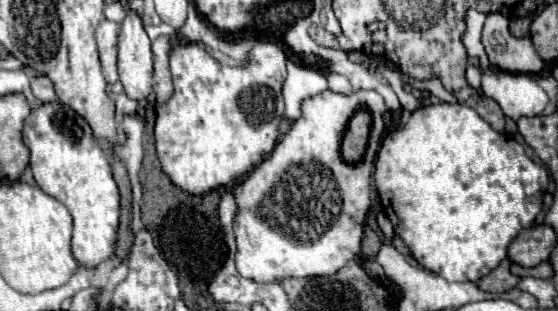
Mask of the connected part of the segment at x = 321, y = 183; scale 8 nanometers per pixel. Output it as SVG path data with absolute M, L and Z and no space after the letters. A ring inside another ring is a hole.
M324 90L308 100L302 102L302 116L294 122L294 126L290 128L290 132L276 144L274 152L270 154L270 158L266 158L242 184L238 184L234 188L234 198L238 202L238 216L236 216L236 222L234 222L234 236L236 236L236 270L240 272L240 276L248 278L248 280L254 280L254 282L260 282L260 284L266 284L266 282L280 282L284 278L302 278L302 276L332 276L334 272L338 272L340 268L344 268L350 260L356 260L360 256L360 242L362 242L362 236L364 236L364 220L366 220L366 212L370 208L370 191L371 191L371 175L372 168L374 166L374 160L376 158L376 152L378 152L382 135L385 132L385 125L382 116L386 112L386 104L384 104L384 98L374 92L374 90L356 90L354 94L338 94L338 92L332 92L332 90ZM356 108L368 108L372 110L373 124L371 125L371 131L367 144L367 154L362 158L362 162L358 162L356 166L354 164L346 164L340 156L340 142L342 142L342 134L346 130L346 124L350 120L350 116L354 114Z

